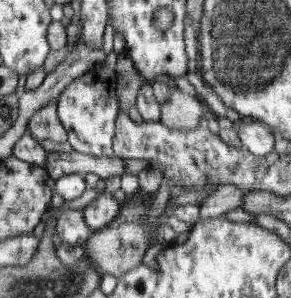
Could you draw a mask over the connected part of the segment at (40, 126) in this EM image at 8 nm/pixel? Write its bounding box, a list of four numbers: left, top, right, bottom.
[28,100,68,143]

